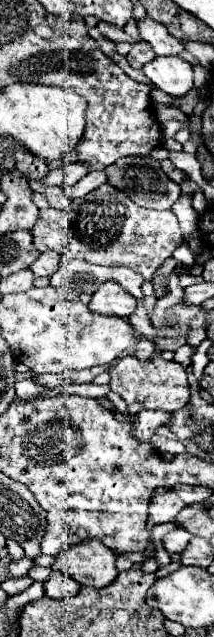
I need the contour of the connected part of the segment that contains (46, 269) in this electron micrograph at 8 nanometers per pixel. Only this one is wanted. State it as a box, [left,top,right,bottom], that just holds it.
[30,252,60,276]

